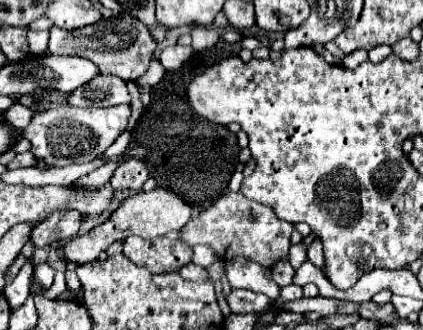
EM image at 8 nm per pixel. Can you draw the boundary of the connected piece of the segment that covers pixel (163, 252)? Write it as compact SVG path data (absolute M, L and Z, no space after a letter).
M126 237L122 253L140 267L146 267L152 273L178 271L180 267L192 261L192 247L178 239L158 237L158 239L140 239Z

